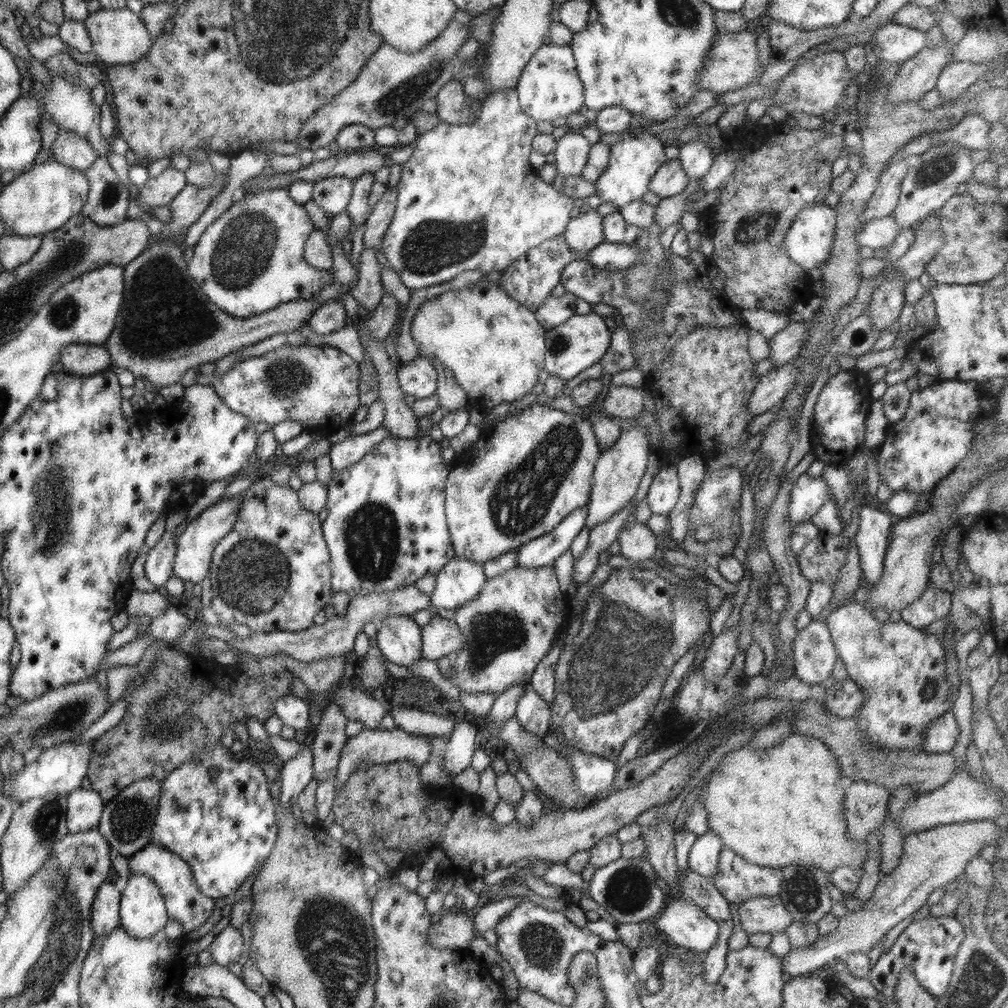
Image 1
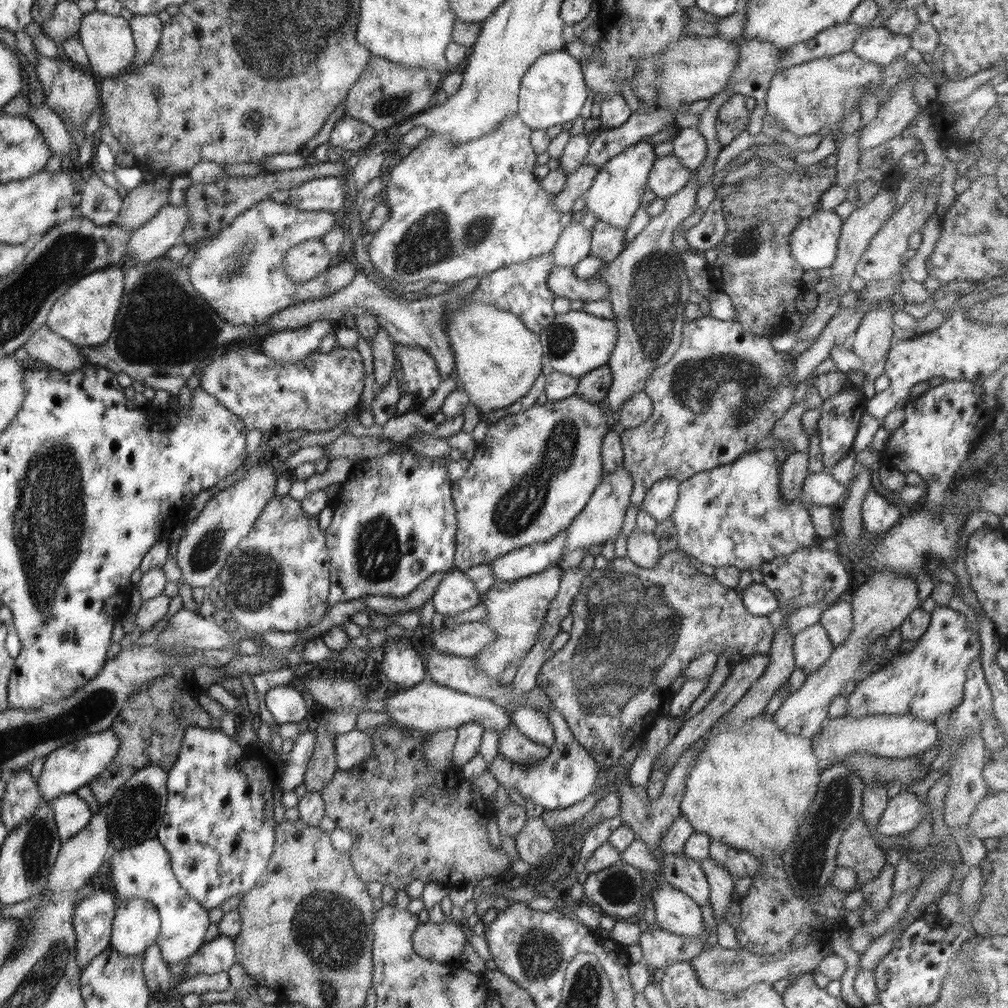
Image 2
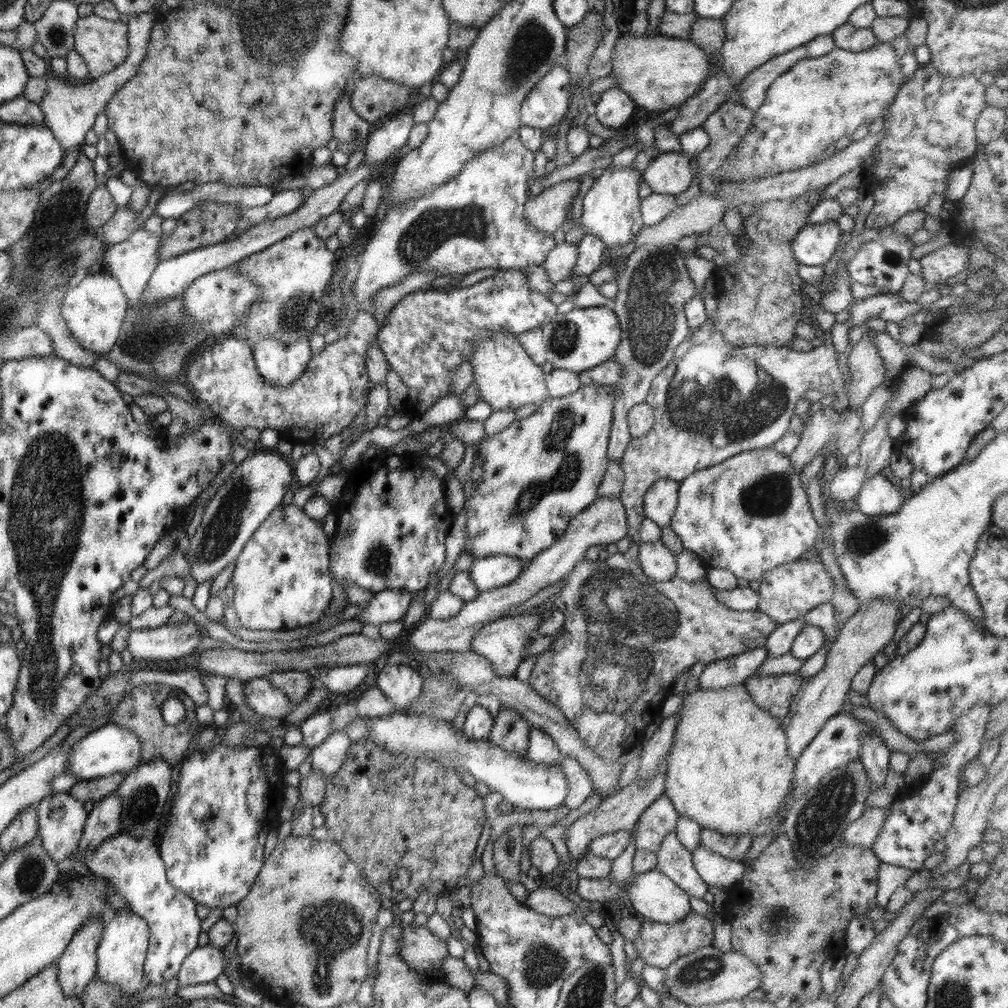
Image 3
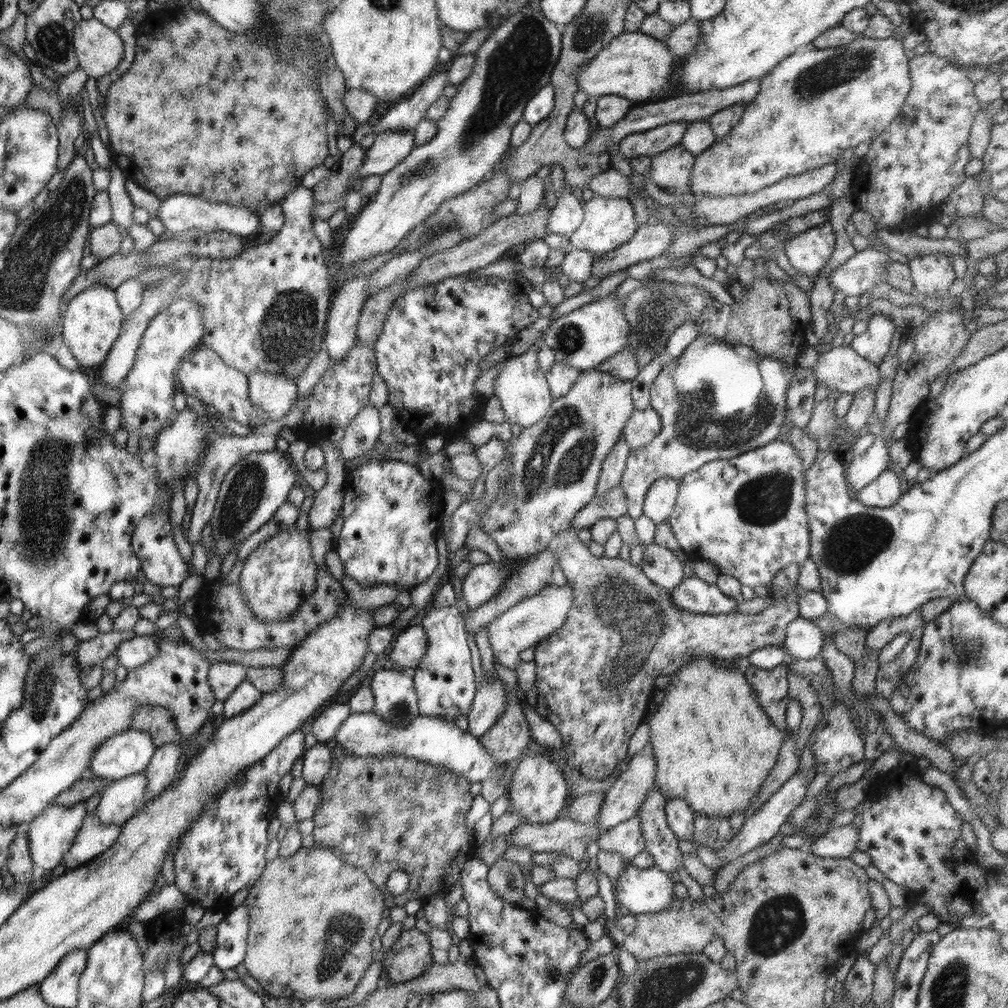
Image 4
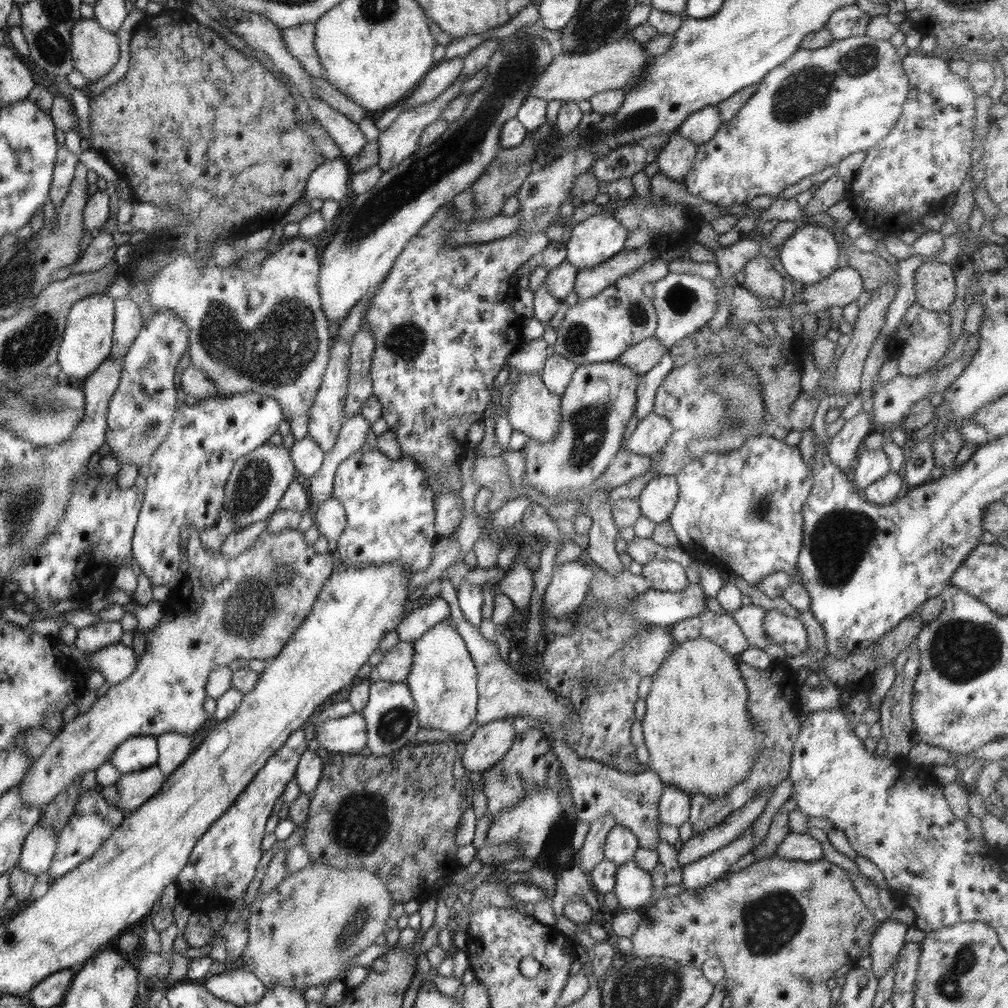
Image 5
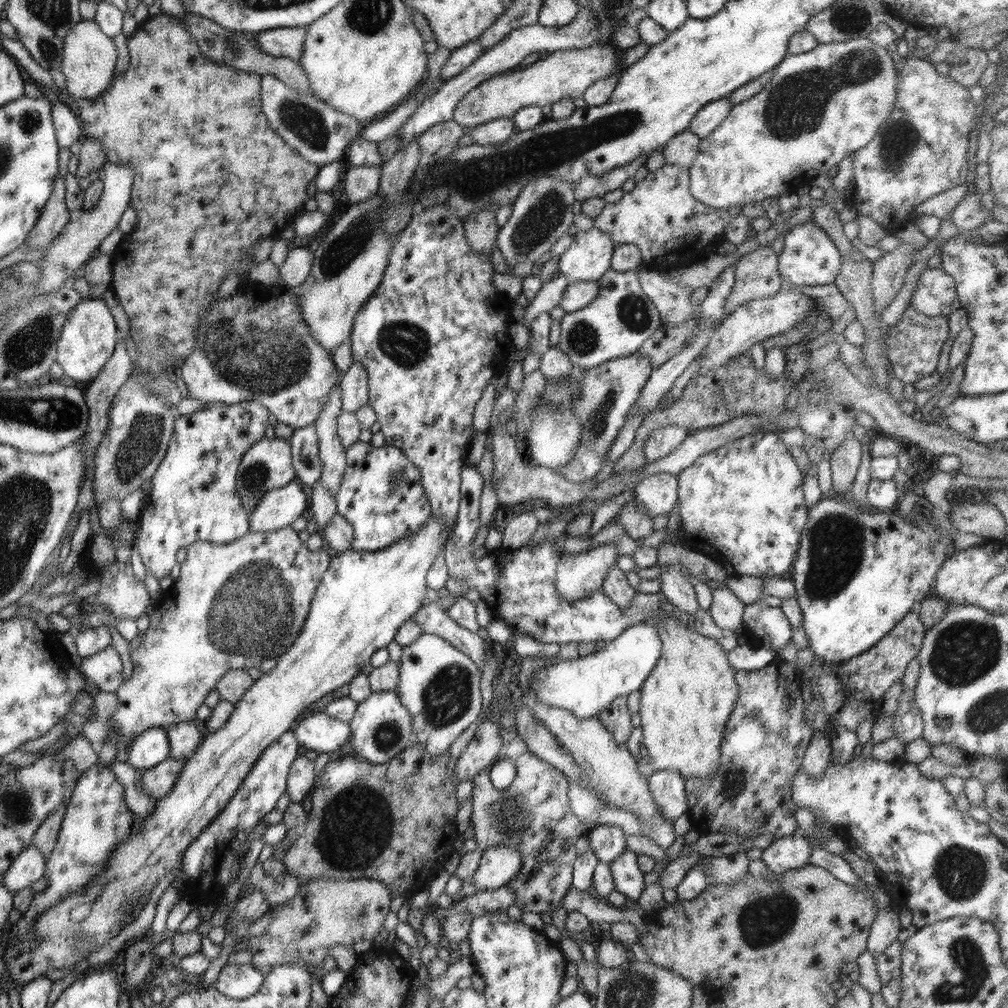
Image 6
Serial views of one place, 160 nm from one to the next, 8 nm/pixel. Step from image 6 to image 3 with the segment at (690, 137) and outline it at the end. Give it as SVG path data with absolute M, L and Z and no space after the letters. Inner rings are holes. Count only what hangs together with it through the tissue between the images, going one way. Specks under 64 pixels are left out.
M659 151L644 170L643 178L654 193L676 196L690 188L693 173L687 154Z

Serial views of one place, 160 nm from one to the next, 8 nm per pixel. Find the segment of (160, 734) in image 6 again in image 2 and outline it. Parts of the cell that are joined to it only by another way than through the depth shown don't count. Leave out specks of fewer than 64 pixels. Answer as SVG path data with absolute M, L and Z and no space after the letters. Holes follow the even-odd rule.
M111 729L86 735L74 743L56 748L44 758L42 775L36 779L36 788L44 802L54 800L64 794L76 793L101 775L116 760L120 750L120 740Z

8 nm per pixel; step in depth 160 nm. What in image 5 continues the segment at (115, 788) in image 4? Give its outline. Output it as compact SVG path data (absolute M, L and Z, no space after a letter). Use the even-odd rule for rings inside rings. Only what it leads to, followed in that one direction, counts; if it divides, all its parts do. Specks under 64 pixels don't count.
M158 766L148 767L142 771L121 774L116 788L119 793L118 808L127 814L138 810L144 803L160 793L167 783L167 776Z

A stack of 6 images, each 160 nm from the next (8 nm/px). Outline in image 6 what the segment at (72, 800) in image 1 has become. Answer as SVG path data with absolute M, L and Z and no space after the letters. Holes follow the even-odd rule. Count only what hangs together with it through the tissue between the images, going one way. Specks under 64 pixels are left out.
M32 844L15 860L15 863L3 874L3 885L12 893L29 888L40 880L47 870L47 860Z

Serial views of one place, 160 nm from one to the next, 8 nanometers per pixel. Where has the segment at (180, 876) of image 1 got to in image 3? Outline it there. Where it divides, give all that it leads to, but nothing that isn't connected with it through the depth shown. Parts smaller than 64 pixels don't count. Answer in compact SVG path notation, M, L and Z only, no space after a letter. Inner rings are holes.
M116 833L107 838L92 852L84 858L84 863L92 874L102 878L108 883L112 890L116 891L129 904L129 910L147 921L150 928L150 946L147 948L146 966L143 971L152 984L164 984L179 974L180 967L187 956L198 947L198 936L200 936L200 925L202 920L196 915L197 902L185 892L180 892L175 885L167 879L167 869L157 839L136 838L128 833Z

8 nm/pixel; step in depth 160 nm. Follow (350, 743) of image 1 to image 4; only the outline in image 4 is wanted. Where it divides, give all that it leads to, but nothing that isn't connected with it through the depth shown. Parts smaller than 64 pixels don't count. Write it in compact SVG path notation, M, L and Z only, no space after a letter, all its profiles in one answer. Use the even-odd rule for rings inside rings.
M325 743L316 744L316 746L306 749L302 757L302 778L306 785L320 787L322 780L329 774L332 756L330 748Z

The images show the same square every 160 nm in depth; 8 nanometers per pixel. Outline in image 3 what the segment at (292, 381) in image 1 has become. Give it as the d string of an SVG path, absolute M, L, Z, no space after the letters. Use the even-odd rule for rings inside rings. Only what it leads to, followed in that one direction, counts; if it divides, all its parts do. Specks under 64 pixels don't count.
M359 309L354 321L348 323L347 335L331 344L326 343L324 349L310 359L298 382L288 387L276 387L258 375L258 369L253 361L253 349L245 340L238 340L229 335L223 336L210 342L203 351L193 356L186 368L184 383L195 398L206 402L215 416L238 434L248 426L260 431L271 428L277 430L282 439L314 445L340 434L356 418L356 414L365 408L368 393L372 388L366 373L365 359L367 350L371 347L372 337L377 336L380 327L379 322L371 314Z

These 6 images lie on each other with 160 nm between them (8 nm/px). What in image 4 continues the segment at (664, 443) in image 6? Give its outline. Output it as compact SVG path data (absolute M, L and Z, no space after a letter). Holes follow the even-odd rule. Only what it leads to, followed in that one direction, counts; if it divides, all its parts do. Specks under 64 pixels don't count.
M636 408L623 430L623 438L631 450L650 444L661 431L661 416L652 408Z

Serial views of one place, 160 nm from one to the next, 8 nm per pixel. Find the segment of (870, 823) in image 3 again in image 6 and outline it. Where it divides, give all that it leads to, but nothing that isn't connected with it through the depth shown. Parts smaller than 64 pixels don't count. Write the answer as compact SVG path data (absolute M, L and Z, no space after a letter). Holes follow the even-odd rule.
M795 834L773 839L770 846L763 850L761 860L770 872L782 874L810 865L810 852L810 839L805 838L804 834Z

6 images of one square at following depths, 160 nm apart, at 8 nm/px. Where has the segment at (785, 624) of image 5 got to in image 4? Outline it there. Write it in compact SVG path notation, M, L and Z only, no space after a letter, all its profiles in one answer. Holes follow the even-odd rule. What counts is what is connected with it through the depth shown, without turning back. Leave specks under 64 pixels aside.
M799 616L787 626L784 646L793 658L812 660L821 654L825 638L816 623Z

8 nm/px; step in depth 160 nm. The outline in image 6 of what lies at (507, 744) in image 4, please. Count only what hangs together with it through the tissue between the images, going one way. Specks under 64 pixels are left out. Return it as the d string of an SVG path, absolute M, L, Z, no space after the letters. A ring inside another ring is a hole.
M485 721L478 726L473 740L458 758L455 775L459 781L474 781L485 769L491 768L502 748L502 726Z

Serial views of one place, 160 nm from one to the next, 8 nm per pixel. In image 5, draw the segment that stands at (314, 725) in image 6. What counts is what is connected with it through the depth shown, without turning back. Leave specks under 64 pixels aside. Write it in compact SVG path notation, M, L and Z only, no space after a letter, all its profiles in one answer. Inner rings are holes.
M359 713L322 721L315 726L316 741L332 753L362 755L366 747L366 723Z

